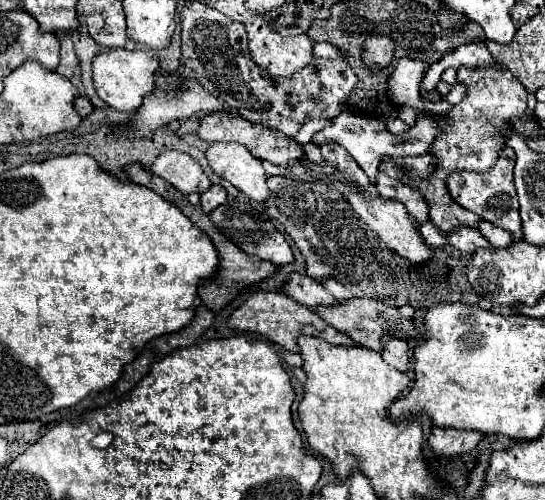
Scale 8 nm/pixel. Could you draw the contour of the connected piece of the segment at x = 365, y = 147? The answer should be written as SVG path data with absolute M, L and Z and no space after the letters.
M342 112L338 118L334 118L334 124L316 132L312 136L312 142L316 146L322 146L322 144L340 144L344 146L354 160L360 162L362 170L368 174L370 182L374 184L374 178L378 174L378 164L382 162L382 156L422 156L428 152L430 144L434 142L434 138L438 136L438 126L436 126L436 118L432 116L422 116L416 126L406 132L406 134L390 134L386 130L386 126L382 122L378 122L376 118L368 118L364 114L358 114L358 112Z

